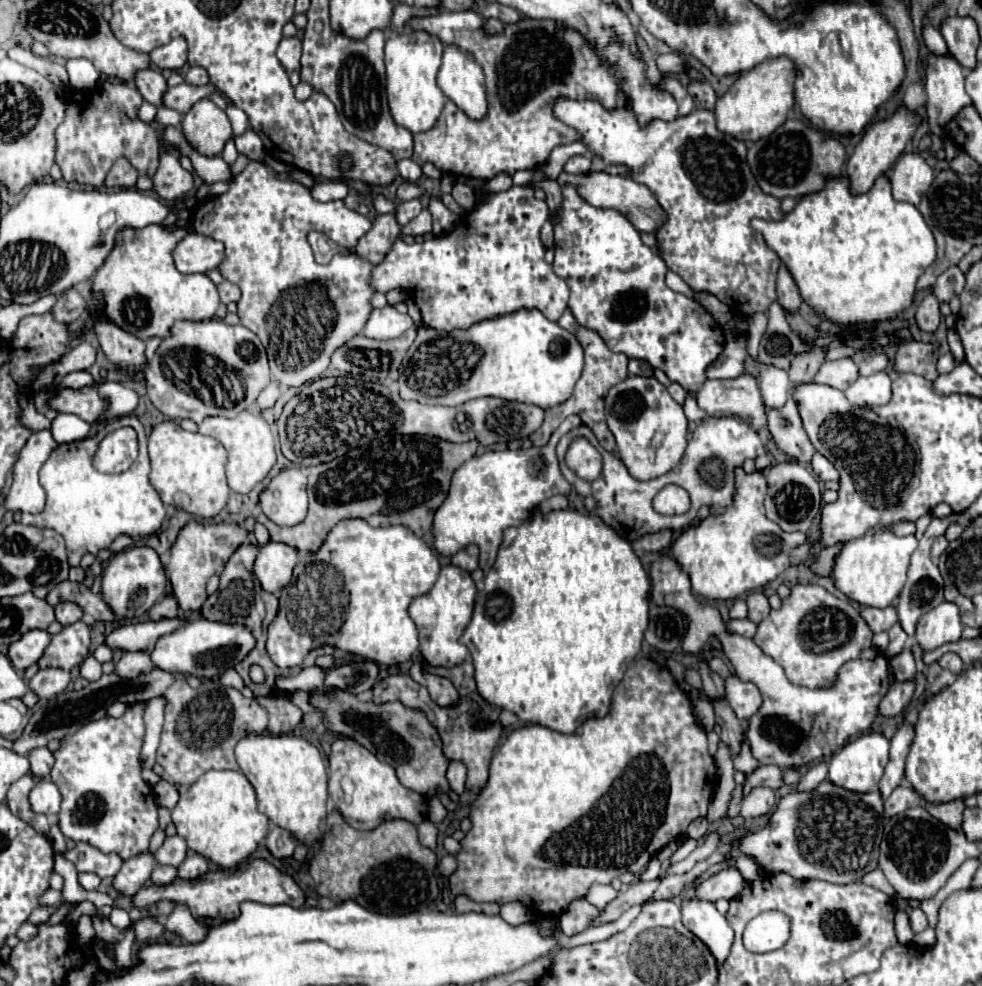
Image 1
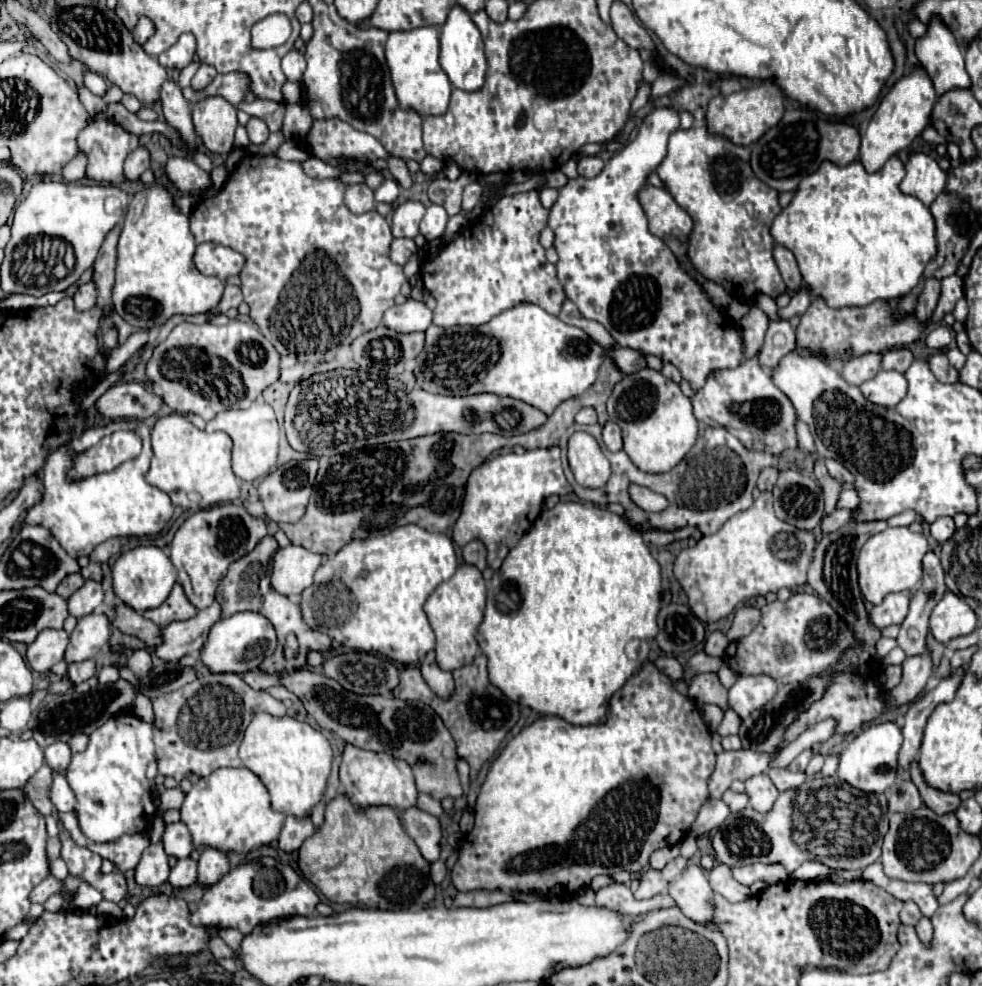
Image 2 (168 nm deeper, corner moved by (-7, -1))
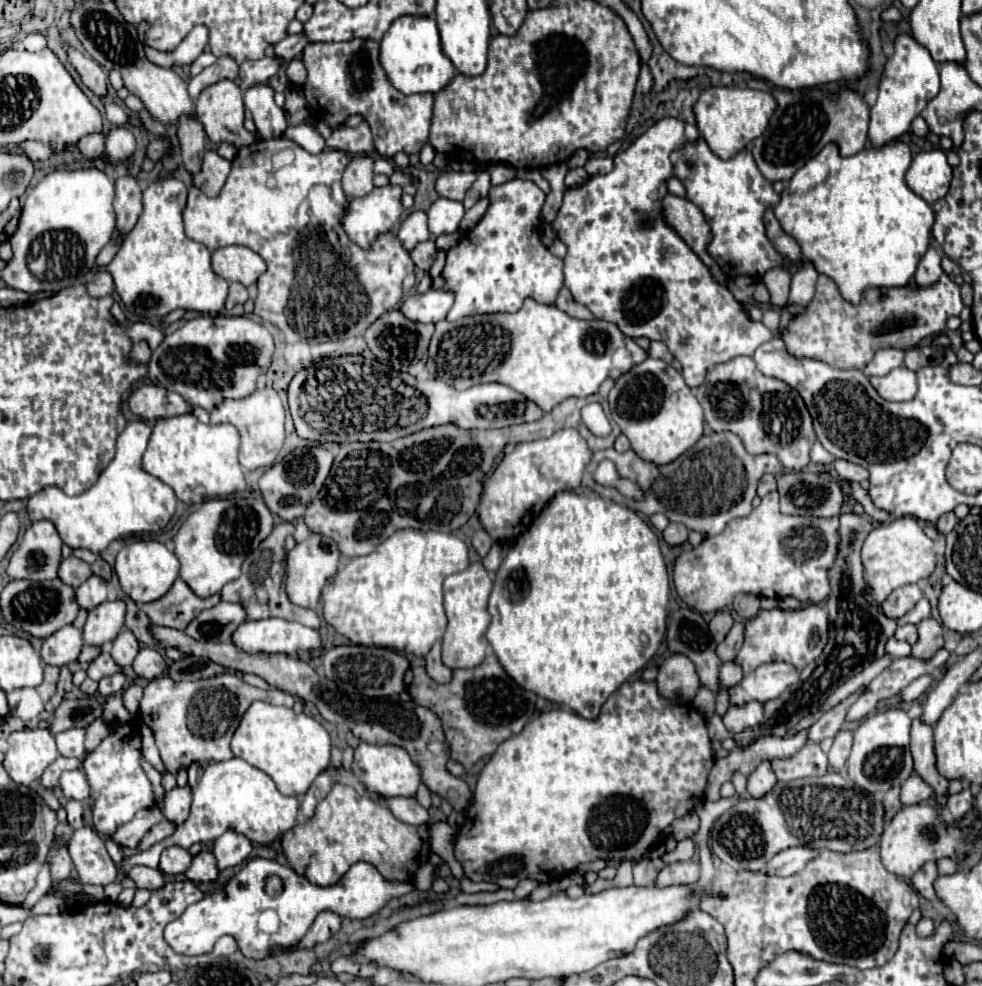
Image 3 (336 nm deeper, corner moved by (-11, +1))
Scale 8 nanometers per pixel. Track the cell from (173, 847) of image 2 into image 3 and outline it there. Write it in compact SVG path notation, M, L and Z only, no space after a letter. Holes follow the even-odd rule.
M189 784L183 786L183 788L175 786L173 790L167 790L165 798L163 798L165 818L175 822L175 824L183 824L187 820L187 816L189 816L191 794L193 794L193 788Z

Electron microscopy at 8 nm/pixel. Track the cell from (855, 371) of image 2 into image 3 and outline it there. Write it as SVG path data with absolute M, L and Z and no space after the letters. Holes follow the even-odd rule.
M879 350L869 366L863 368L865 376L885 376L893 368L903 366L905 350Z

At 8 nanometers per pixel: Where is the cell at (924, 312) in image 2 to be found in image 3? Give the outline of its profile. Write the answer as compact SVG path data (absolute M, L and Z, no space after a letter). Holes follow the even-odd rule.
M933 246L927 248L927 252L923 254L919 266L917 266L917 272L915 272L915 282L917 286L931 286L939 280L939 276L943 274L943 268L941 268L941 252Z

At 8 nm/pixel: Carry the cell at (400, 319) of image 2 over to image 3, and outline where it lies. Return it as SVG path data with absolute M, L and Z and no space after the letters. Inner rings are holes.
M429 288L425 294L409 294L401 306L401 312L415 322L439 322L447 316L455 296L449 290Z

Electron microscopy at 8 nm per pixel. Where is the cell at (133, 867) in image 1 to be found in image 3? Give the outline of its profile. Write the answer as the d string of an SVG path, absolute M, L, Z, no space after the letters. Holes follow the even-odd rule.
M171 846L171 848L163 850L159 868L165 874L181 874L191 866L191 860L193 860L193 856L189 854L189 850L185 850L181 846Z

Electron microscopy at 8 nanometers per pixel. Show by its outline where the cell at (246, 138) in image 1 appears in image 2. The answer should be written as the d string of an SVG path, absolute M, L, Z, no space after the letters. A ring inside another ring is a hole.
M251 118L245 128L247 128L251 144L263 144L267 140L267 136L269 136L269 130L267 130L265 122L259 120L259 118Z

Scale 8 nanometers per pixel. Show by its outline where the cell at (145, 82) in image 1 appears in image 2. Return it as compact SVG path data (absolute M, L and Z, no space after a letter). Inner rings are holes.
M167 80L161 88L159 100L163 106L165 120L171 126L175 126L179 130L179 134L187 140L187 144L195 150L195 130L193 130L193 122L191 122L191 108L189 108L187 100L183 98L181 88L173 80Z

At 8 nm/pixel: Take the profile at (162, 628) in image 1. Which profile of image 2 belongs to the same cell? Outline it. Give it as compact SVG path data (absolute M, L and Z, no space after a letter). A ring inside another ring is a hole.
M213 602L209 608L199 610L197 616L183 622L171 622L163 632L163 644L153 648L153 652L165 662L179 662L185 654L197 656L199 648L205 644L209 628L221 618L219 602Z

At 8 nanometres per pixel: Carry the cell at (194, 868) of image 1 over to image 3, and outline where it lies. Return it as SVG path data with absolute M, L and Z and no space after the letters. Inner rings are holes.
M227 830L223 836L215 840L213 854L217 858L219 870L225 870L229 866L241 864L251 854L251 842L243 834Z

